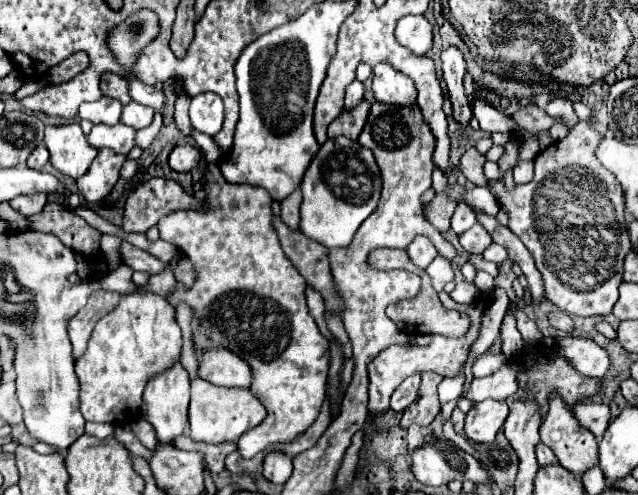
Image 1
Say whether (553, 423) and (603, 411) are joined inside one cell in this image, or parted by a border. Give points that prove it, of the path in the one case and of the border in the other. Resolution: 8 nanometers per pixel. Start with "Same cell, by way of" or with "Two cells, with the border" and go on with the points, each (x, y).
Two cells, with the border (573, 411), (579, 423), (584, 428), (588, 428), (598, 440)

